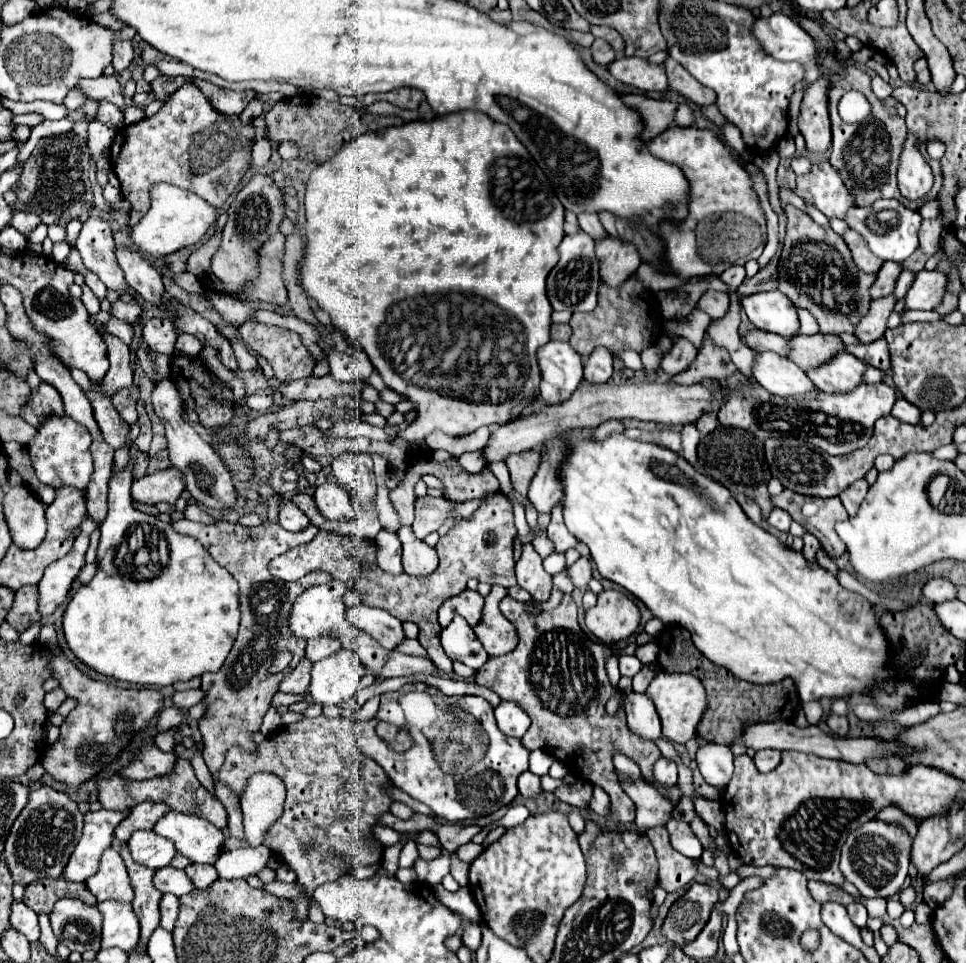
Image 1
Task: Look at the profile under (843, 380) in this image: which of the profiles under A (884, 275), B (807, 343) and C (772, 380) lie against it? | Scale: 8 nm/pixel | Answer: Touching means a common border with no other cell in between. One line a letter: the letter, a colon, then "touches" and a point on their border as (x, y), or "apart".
A: apart
B: touches (825, 362)
C: touches (810, 380)

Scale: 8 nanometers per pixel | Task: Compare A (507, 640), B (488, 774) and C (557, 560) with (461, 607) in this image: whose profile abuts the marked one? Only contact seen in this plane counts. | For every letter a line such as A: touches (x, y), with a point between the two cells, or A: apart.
A: touches (481, 612)
B: apart
C: apart

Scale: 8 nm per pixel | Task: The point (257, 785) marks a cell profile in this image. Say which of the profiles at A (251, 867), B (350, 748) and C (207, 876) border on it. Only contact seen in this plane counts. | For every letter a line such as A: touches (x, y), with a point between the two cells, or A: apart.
A: touches (253, 846)
B: touches (284, 797)
C: apart

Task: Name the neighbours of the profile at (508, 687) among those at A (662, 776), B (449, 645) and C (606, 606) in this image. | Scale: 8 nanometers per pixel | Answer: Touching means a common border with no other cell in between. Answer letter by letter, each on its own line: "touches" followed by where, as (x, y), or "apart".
A: touches (652, 769)
B: touches (483, 664)
C: touches (604, 644)

